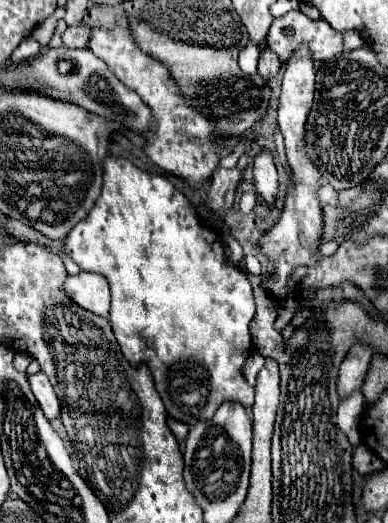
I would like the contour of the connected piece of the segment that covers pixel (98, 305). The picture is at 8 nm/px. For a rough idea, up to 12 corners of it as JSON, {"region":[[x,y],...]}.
{"region":[[82,270],[64,290],[98,316],[110,312],[110,286],[102,274]]}

